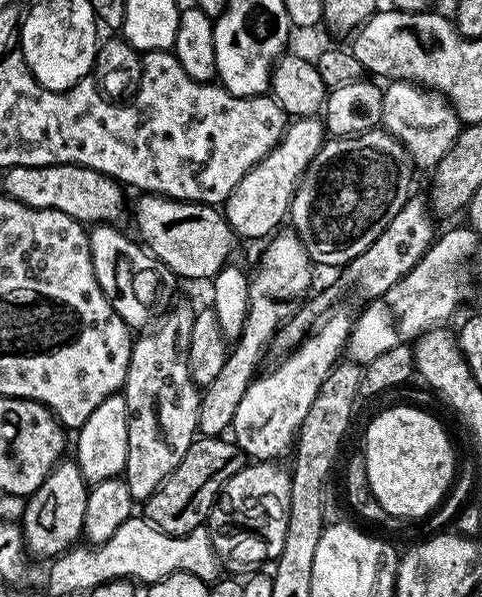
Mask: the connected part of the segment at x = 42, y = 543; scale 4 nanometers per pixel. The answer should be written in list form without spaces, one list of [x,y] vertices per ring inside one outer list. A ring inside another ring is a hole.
[[[63,459],[50,470],[50,474],[44,479],[44,483],[40,483],[37,491],[30,494],[25,502],[26,510],[23,511],[22,517],[20,516],[20,524],[27,550],[35,558],[58,557],[82,537],[87,492],[88,483],[77,460]]]

